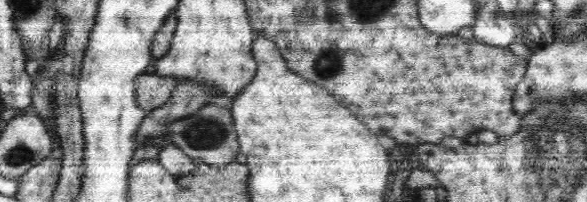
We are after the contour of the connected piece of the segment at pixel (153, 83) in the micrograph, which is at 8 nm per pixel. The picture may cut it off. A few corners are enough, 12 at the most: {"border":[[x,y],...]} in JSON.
{"border":[[157,75],[135,80],[136,103],[147,113],[168,104],[178,82]]}

